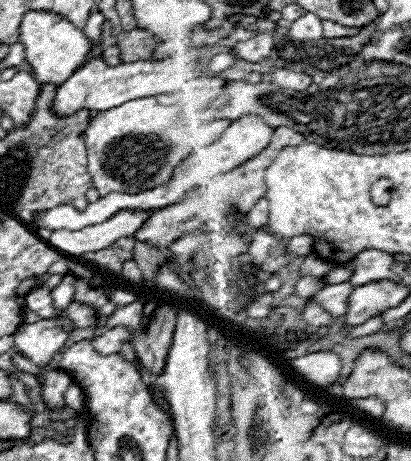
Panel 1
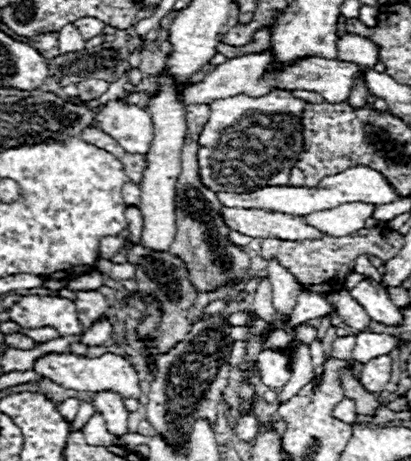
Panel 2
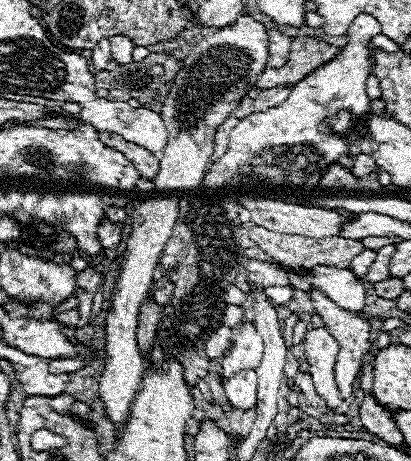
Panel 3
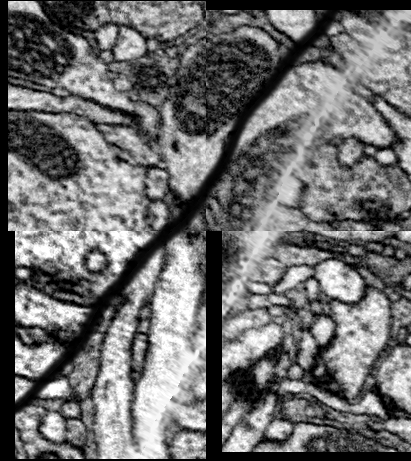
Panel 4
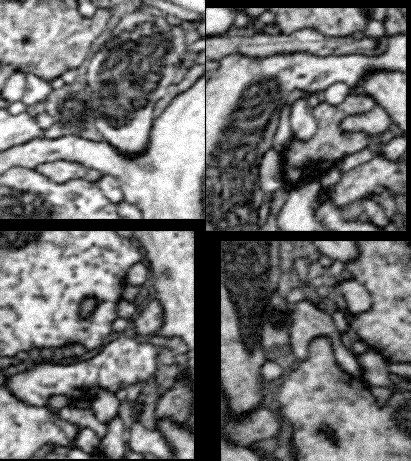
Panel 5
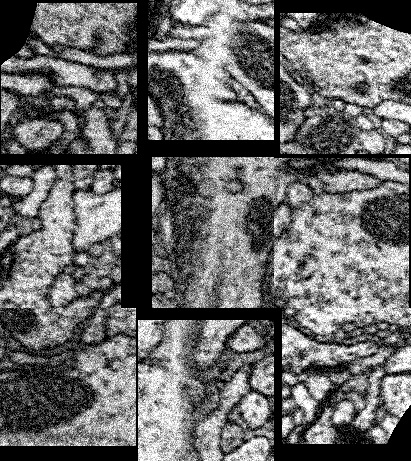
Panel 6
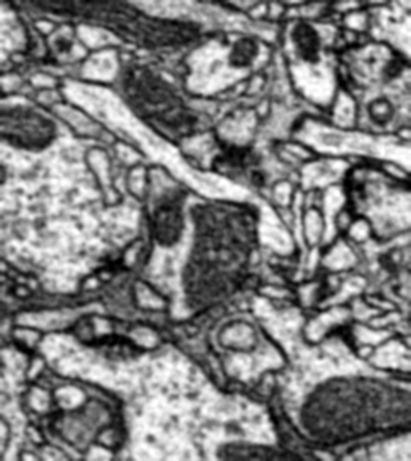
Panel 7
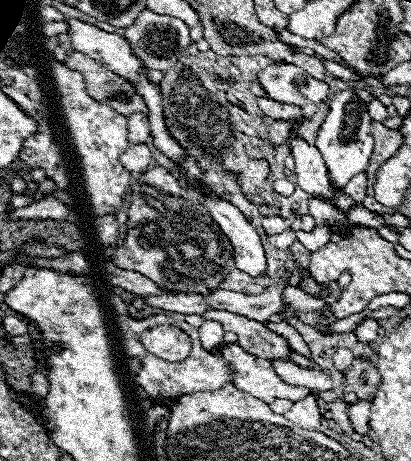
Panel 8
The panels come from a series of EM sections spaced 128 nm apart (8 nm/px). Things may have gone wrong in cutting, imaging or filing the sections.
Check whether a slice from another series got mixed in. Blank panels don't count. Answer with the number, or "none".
none

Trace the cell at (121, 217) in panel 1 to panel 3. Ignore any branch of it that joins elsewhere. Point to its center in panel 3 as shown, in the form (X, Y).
(370, 224)

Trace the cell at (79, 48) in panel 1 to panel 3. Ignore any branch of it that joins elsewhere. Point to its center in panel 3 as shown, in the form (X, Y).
(272, 159)

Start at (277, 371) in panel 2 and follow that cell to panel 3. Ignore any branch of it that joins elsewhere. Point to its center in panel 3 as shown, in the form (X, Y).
(241, 395)

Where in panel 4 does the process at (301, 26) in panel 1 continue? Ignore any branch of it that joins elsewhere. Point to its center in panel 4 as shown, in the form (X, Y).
(106, 37)

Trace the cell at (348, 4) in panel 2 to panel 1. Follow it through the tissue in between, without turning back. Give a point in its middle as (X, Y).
(16, 56)

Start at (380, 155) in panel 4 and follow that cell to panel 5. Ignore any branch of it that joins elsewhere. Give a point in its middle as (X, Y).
(337, 93)

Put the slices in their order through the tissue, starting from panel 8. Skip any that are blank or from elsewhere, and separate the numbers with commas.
8, 7, 6, 5, 4, 3, 2, 1

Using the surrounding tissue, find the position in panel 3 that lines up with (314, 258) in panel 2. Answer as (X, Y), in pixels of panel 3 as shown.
(302, 249)

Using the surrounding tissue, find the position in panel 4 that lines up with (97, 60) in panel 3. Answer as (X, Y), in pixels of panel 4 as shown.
(105, 41)

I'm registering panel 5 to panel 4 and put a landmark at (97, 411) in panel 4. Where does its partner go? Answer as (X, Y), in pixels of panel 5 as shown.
(164, 446)

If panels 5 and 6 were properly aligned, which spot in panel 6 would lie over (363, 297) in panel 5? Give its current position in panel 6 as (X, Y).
(54, 300)

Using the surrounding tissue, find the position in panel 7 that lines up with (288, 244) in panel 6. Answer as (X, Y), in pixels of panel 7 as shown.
(120, 201)

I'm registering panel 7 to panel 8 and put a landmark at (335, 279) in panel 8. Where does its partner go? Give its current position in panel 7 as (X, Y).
(350, 222)

